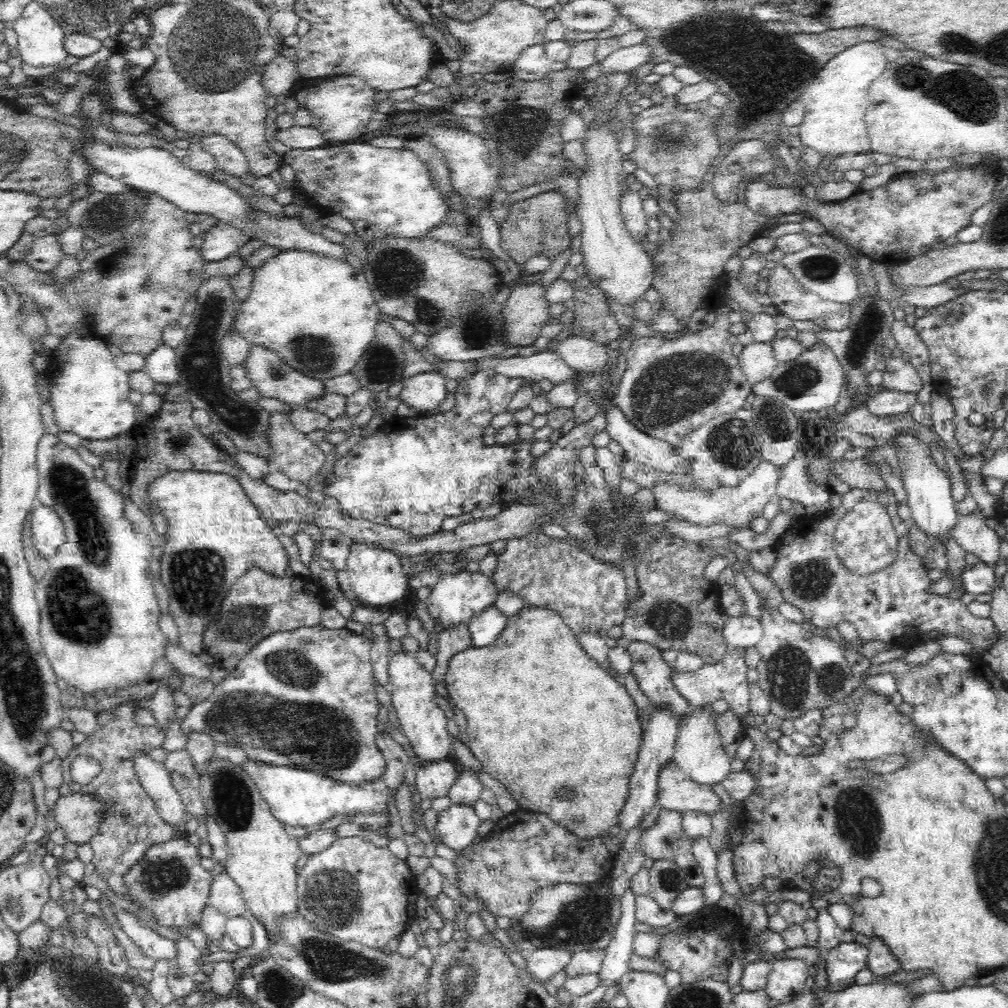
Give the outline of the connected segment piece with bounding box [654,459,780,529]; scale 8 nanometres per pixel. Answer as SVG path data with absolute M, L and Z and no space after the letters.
M762 459L754 471L740 481L736 487L721 487L712 492L684 492L680 487L662 483L654 488L654 497L658 509L667 510L678 518L691 524L712 526L712 524L730 524L750 528L752 522L762 517L762 509L777 492L780 470L768 460Z

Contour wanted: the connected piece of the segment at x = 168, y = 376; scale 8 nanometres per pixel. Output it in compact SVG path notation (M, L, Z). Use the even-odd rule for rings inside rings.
M161 345L145 360L143 370L156 384L174 385L179 379L179 363L175 349Z

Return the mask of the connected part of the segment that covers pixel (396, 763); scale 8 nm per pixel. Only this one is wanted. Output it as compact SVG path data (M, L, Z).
M378 733L375 741L382 757L386 759L386 770L379 779L367 783L346 784L313 771L273 766L251 759L242 764L242 769L252 777L257 788L260 789L262 798L269 804L272 815L277 820L292 827L306 826L306 829L310 830L312 824L325 823L338 814L346 814L346 812L380 814L382 810L388 808L388 792L390 788L398 788L402 784L406 766L409 766L409 758L402 746L395 742L390 734Z

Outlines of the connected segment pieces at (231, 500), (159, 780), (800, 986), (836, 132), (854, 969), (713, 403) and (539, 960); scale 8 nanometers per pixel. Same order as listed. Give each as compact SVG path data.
M170 471L168 474L157 478L155 482L152 482L150 490L148 490L149 499L152 504L161 510L161 514L166 519L168 528L165 534L167 541L162 546L162 553L159 557L160 561L160 579L162 584L167 588L169 594L169 612L174 621L176 621L180 636L179 645L188 652L194 654L200 654L204 651L204 630L210 622L210 618L213 618L221 608L222 601L226 598L228 591L232 588L232 585L241 577L246 574L252 568L259 568L268 573L274 573L276 576L284 576L286 574L286 568L288 568L288 554L280 543L280 539L271 529L264 519L259 515L258 509L255 504L247 497L246 491L240 482L230 474L216 474L213 472L202 472L202 471Z
M149 756L136 758L135 766L135 775L139 777L148 796L152 797L163 823L172 826L178 833L178 826L187 822L187 807L172 784L170 772Z
M796 958L776 959L771 963L771 972L765 986L767 995L779 1003L789 1003L796 995L804 994L808 989L806 978L808 966Z
M860 42L860 44L852 45L850 48L839 52L828 61L828 64L824 65L824 68L818 71L817 77L798 98L804 103L806 109L803 121L796 128L798 138L802 141L803 146L813 148L822 156L834 157L871 151L871 142L864 120L865 110L869 105L870 85L877 76L880 76L880 73L884 72L884 68L888 64L884 55L887 49L878 42Z
M856 941L840 943L829 950L825 960L825 970L829 985L822 991L824 995L844 990L855 983L854 976L867 968L868 948Z
M725 305L717 309L717 318L713 325L696 332L686 332L680 338L668 340L661 337L634 337L630 350L625 353L626 370L615 389L615 402L625 417L640 432L654 438L665 440L671 445L680 445L688 432L700 428L711 418L738 412L746 397L751 394L751 384L734 356L734 344L730 343L728 328L732 325Z
M562 947L539 948L526 953L530 976L547 981L570 963L572 952Z

